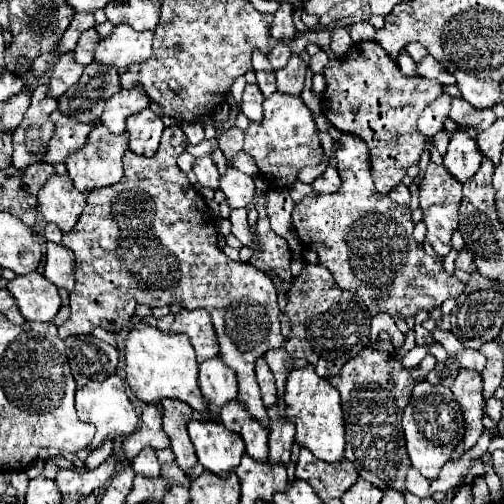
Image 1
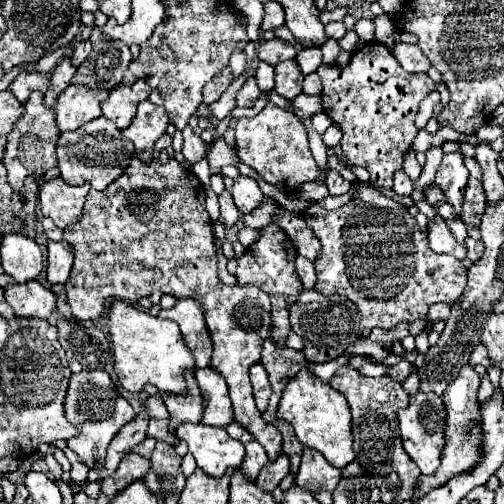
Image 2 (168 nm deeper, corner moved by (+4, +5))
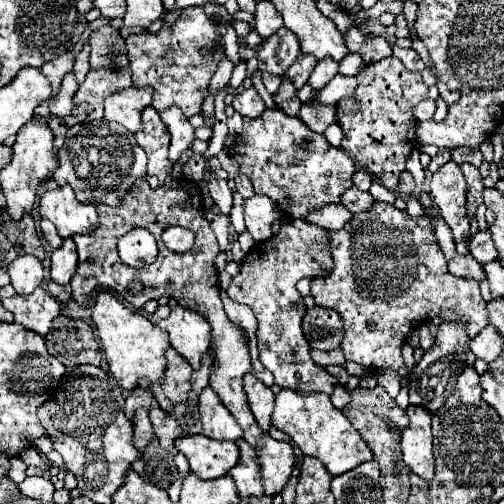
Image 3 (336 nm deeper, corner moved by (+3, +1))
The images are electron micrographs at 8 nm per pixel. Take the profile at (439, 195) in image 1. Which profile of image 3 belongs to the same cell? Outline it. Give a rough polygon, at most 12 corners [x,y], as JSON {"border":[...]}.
{"border":[[470,256],[448,262],[454,276],[484,280],[484,268]]}

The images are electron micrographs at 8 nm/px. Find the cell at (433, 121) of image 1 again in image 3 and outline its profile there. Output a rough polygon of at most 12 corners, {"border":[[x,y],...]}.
{"border":[[426,98],[414,108],[416,120],[430,120],[436,102]]}

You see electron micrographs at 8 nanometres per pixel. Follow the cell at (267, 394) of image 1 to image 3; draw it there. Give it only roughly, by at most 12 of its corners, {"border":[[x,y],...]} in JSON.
{"border":[[250,372],[242,378],[250,410],[270,430],[274,394]]}

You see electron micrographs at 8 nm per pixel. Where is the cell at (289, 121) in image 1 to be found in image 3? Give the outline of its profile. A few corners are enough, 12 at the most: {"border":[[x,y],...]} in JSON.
{"border":[[280,110],[244,118],[230,154],[256,194],[308,220],[358,170]]}

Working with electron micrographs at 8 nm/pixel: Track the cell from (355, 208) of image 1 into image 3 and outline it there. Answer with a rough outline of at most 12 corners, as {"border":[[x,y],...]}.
{"border":[[376,202],[330,232],[334,272],[310,282],[342,350],[402,368],[434,316],[470,338],[478,282],[450,276],[430,216]]}

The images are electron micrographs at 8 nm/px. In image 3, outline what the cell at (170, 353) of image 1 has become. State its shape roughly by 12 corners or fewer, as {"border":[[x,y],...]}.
{"border":[[102,290],[92,320],[122,388],[158,382],[166,330]]}

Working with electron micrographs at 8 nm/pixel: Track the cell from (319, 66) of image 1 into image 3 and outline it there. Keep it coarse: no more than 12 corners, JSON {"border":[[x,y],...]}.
{"border":[[300,54],[284,74],[298,90],[308,82],[318,60]]}

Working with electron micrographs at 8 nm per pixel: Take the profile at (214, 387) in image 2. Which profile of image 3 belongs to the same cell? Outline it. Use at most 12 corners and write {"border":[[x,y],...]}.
{"border":[[208,386],[200,394],[204,436],[242,438],[242,428]]}

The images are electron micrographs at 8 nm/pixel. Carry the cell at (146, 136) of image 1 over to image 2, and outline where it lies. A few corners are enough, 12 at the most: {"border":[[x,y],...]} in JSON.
{"border":[[149,100],[137,114],[125,138],[135,144],[135,156],[147,162],[155,140],[169,124],[163,106]]}

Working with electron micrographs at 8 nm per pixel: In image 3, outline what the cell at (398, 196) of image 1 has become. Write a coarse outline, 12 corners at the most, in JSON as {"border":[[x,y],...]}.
{"border":[[408,170],[400,174],[398,192],[410,196],[414,192],[414,178]]}

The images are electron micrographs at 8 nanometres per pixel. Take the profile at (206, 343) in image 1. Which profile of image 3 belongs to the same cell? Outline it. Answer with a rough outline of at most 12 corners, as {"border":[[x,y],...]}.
{"border":[[174,306],[158,326],[194,370],[210,348],[210,324]]}

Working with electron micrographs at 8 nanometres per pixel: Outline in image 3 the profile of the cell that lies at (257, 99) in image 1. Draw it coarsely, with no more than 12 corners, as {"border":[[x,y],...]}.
{"border":[[256,88],[236,94],[232,106],[238,114],[256,118],[266,104]]}

